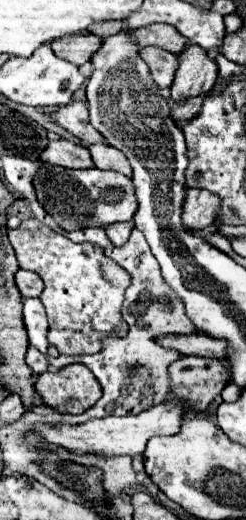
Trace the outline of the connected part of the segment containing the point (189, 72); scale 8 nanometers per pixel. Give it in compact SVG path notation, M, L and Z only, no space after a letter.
M189 45L179 55L179 69L171 87L171 99L181 103L189 97L209 93L217 83L217 65L207 53L195 45Z

